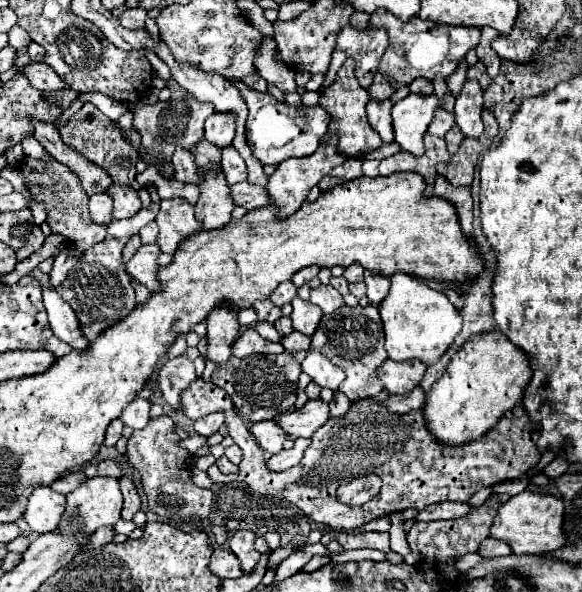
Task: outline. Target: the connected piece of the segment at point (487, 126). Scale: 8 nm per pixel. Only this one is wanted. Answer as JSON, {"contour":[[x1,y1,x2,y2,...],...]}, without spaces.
{"contour":[[490,110,482,112,484,120,484,132,480,138,464,138,458,152,450,158,446,164,444,176,454,184,454,186,470,186,474,178,474,168,478,164,478,158,482,152,486,152,492,144,492,138,498,134,498,122,492,116]]}

